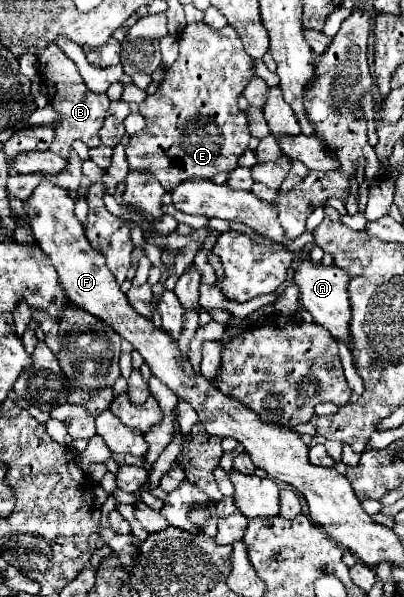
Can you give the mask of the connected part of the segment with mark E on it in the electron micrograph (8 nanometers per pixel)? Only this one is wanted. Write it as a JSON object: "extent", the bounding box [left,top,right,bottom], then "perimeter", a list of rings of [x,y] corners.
{"extent":[126,22,254,192],"perimeter":[[[204,22],[188,24],[180,34],[178,60],[166,68],[158,90],[140,102],[140,114],[146,118],[146,128],[132,136],[126,146],[130,170],[146,172],[146,176],[156,178],[170,192],[188,178],[210,180],[220,172],[238,168],[238,158],[246,152],[250,142],[250,128],[246,114],[238,108],[236,100],[252,76],[252,62],[254,60],[242,48],[242,40],[238,40],[238,32],[234,32],[234,28],[224,26],[214,30]]]}

